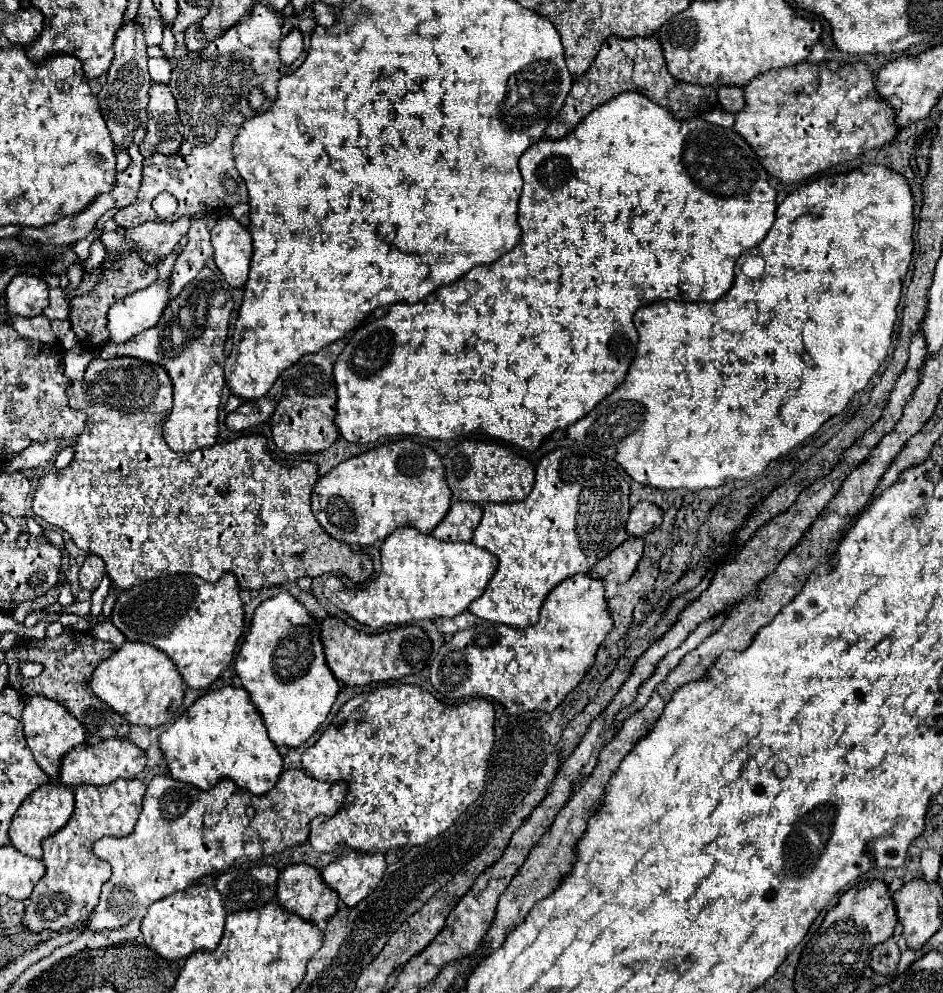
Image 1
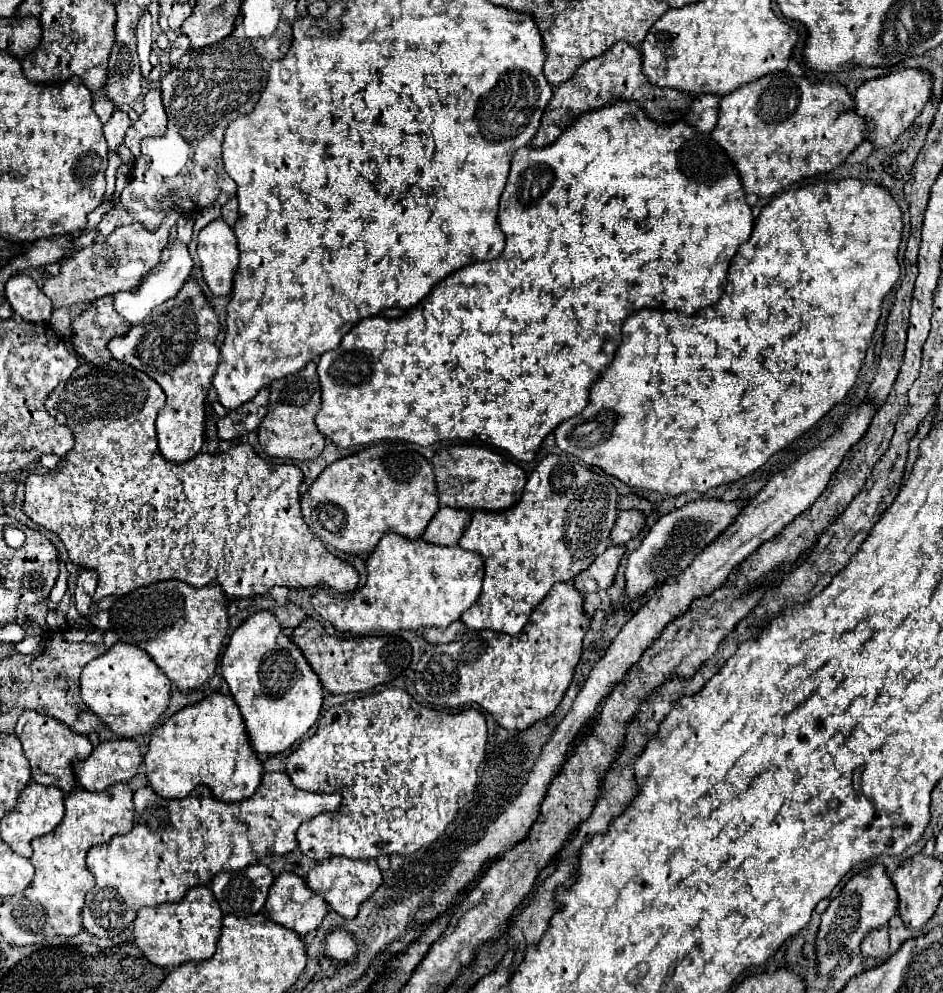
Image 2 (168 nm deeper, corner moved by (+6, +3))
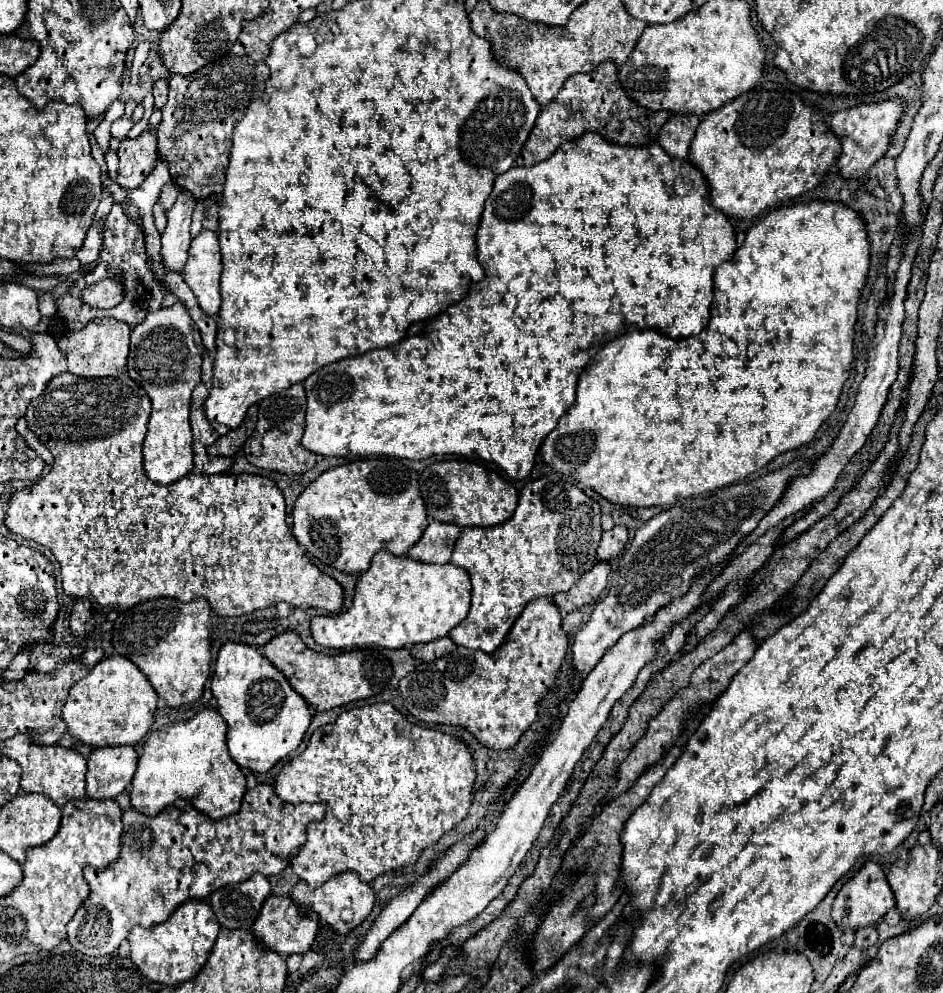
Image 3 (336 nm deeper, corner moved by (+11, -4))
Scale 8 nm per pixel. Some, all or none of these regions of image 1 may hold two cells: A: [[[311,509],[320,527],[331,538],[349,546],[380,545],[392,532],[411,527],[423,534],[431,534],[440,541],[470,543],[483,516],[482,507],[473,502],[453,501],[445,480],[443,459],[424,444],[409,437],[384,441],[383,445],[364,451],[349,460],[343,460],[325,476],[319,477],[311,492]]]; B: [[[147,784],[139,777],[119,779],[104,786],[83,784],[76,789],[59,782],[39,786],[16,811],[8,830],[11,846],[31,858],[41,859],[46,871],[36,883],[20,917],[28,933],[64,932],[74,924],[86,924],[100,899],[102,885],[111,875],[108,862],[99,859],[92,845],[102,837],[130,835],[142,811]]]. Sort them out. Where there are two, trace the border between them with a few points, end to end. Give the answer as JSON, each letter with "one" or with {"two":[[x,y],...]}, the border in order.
{"A":{"two":[[453,501],[443,517],[431,533]]},"B":{"two":[[73,789],[73,810],[65,824],[48,835],[40,843],[42,858]]}}

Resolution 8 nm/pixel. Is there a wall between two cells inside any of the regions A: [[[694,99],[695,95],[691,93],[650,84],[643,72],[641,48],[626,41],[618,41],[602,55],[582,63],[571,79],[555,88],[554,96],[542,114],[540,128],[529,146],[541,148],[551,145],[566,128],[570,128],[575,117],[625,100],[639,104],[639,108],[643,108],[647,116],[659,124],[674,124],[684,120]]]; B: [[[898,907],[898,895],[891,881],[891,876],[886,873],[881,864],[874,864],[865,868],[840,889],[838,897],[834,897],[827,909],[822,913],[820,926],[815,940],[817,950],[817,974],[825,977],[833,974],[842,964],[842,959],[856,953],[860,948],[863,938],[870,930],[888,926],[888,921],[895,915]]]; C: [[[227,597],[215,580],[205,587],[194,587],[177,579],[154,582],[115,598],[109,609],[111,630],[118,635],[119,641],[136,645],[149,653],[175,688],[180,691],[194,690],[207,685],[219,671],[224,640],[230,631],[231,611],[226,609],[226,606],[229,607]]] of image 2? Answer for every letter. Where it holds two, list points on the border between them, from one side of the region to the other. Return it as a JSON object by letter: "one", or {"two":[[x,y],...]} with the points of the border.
{"A":"one","B":"one","C":"one"}

